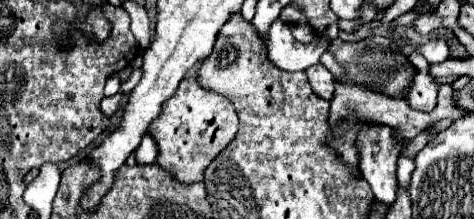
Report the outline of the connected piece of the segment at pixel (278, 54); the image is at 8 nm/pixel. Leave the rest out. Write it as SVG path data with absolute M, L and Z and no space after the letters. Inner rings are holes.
M277 20L267 38L261 38L269 50L269 60L287 72L297 72L297 70L307 70L311 64L319 64L321 54L329 48L331 40L335 40L339 34L337 24L331 24L325 32L317 34L313 42L301 44L293 38L289 24L283 20Z

